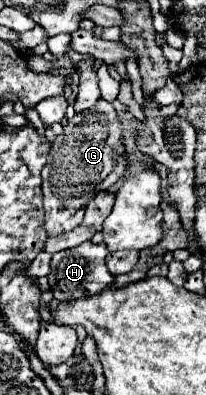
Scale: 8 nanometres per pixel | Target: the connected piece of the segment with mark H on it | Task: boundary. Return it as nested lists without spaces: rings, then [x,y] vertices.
[[[86,241],[78,247],[72,247],[68,251],[60,251],[52,255],[52,271],[48,275],[48,283],[50,289],[54,293],[54,299],[58,301],[74,301],[74,299],[82,299],[82,297],[92,297],[98,295],[100,291],[104,291],[114,277],[108,273],[104,257],[108,255],[108,249],[104,243],[94,245],[92,241]]]

